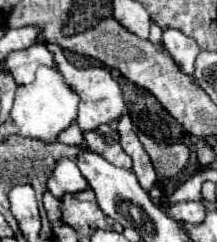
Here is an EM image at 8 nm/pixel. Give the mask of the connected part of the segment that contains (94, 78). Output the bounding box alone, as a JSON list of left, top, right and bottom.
[47,44,125,132]

